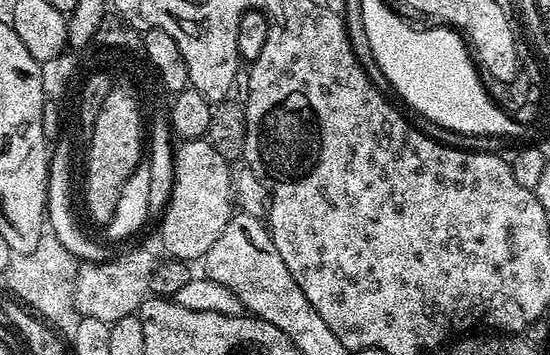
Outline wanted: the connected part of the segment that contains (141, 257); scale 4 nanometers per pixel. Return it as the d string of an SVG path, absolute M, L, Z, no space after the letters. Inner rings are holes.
M140 246L137 250L128 250L125 254L120 254L117 258L109 257L102 262L81 261L76 268L76 278L73 282L73 304L76 305L80 314L86 318L102 320L109 324L122 320L126 316L136 314L145 298L149 297L150 276L156 271L158 257L152 250Z

